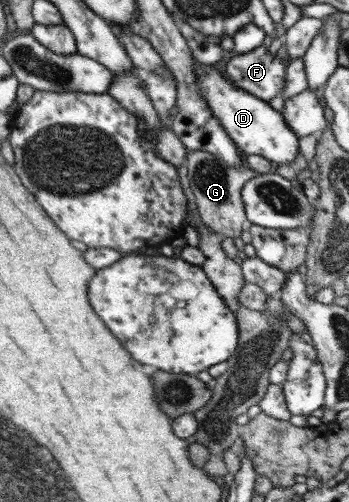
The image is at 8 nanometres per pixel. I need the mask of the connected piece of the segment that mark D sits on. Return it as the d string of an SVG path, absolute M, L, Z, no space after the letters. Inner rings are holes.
M194 59L193 71L197 77L197 89L201 93L208 110L216 118L220 127L243 155L259 155L278 165L289 164L298 152L298 137L286 126L278 111L271 109L266 102L230 83L221 71Z

